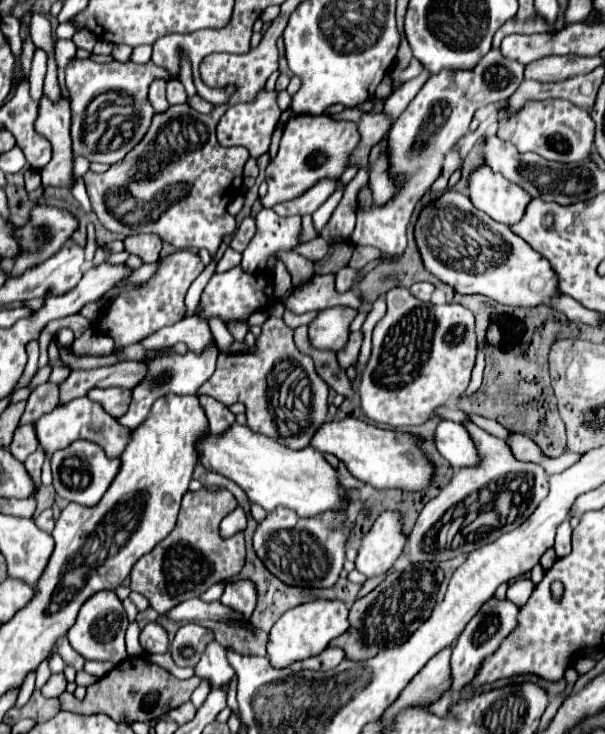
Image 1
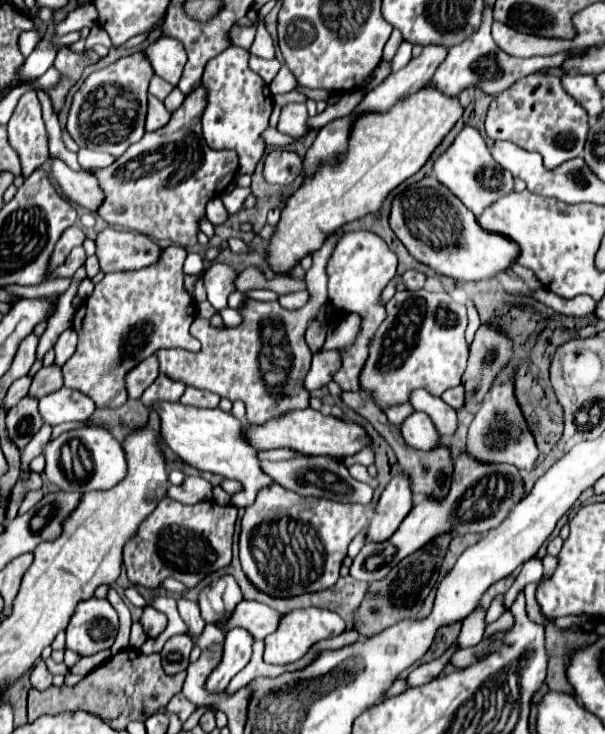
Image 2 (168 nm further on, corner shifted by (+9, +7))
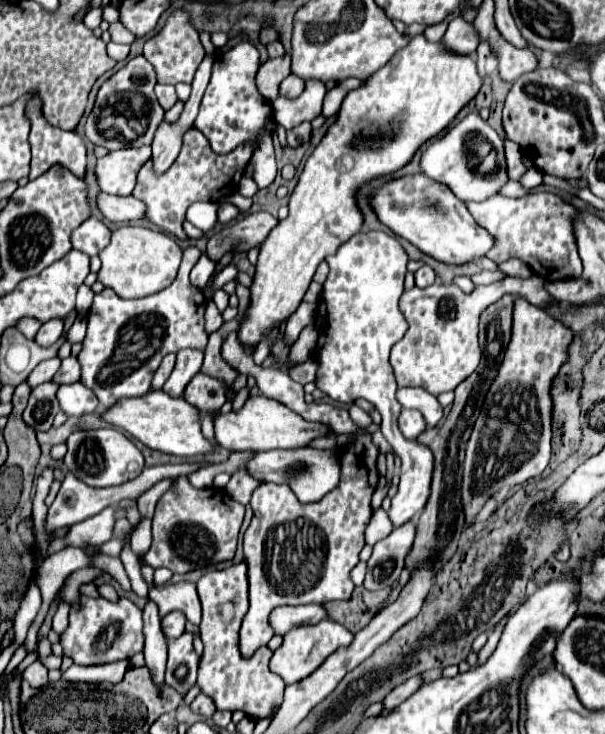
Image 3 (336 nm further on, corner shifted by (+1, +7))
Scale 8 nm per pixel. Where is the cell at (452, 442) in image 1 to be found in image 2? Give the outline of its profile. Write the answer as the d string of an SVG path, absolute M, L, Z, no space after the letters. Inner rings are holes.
M414 412L402 424L402 436L408 446L418 450L434 450L440 446L440 432L424 412Z

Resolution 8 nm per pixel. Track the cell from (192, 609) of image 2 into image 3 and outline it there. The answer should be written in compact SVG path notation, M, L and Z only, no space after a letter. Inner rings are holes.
M179 582L176 584L164 584L164 586L150 586L150 600L153 600L159 609L162 619L172 610L180 610L186 614L190 622L200 622L200 600L196 594L196 584L192 582Z

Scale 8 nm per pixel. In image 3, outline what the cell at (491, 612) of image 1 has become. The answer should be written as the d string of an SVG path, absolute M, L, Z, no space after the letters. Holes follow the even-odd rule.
M416 676L416 678L410 678L408 682L404 682L404 684L400 684L400 686L396 686L384 700L382 700L382 706L384 706L384 710L392 710L392 708L396 708L398 704L402 704L408 696L412 696L418 688L422 686L422 680L420 680L420 676Z

